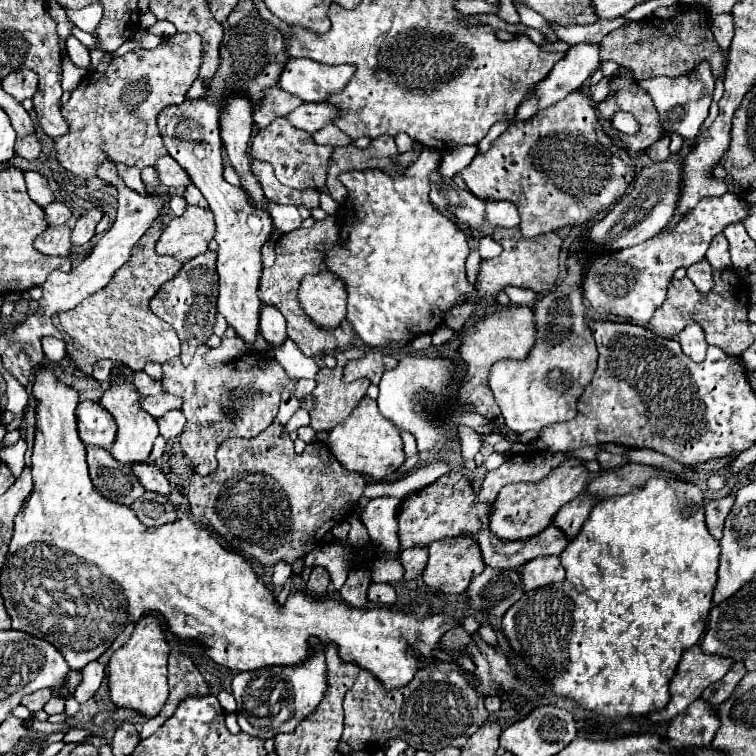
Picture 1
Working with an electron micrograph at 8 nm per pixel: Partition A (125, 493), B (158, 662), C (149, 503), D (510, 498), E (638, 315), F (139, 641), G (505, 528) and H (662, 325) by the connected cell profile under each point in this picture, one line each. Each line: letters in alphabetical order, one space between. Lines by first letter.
A
B F
C
D G
E
H

